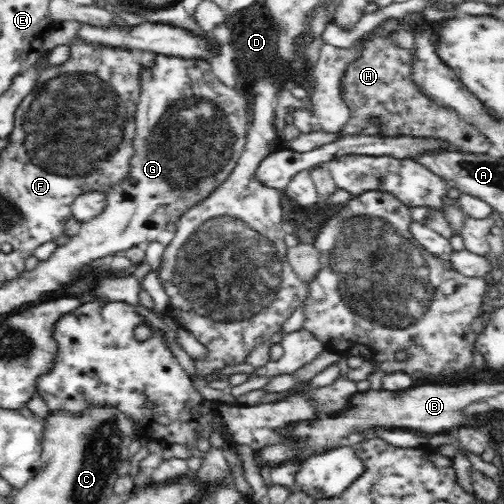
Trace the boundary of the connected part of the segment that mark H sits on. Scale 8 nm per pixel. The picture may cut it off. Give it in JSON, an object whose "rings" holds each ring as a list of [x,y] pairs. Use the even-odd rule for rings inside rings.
{"rings":[[[376,35],[368,38],[358,56],[346,64],[340,78],[341,95],[350,107],[350,120],[342,128],[342,134],[358,134],[370,122],[370,116],[379,118],[382,136],[415,136],[438,139],[454,147],[456,151],[484,154],[493,152],[492,144],[473,124],[466,122],[456,109],[438,105],[434,99],[422,92],[412,77],[412,56],[409,50],[398,46],[391,36]]]}

